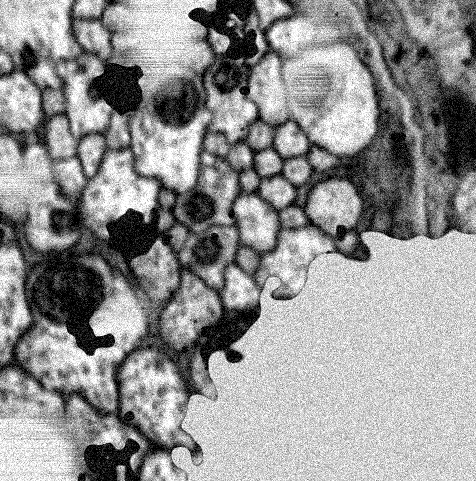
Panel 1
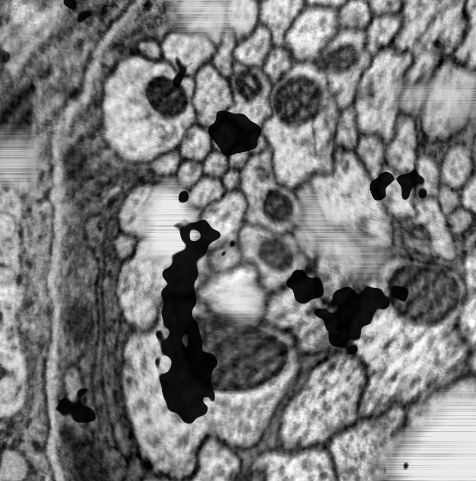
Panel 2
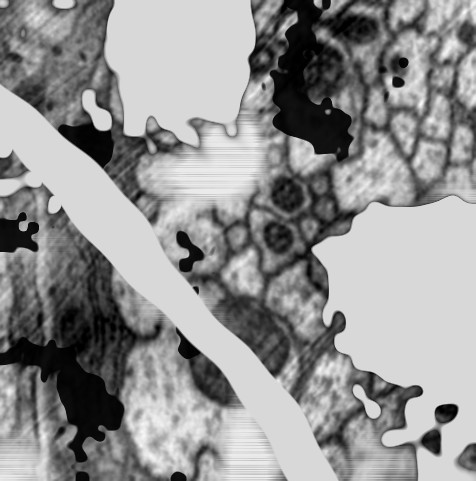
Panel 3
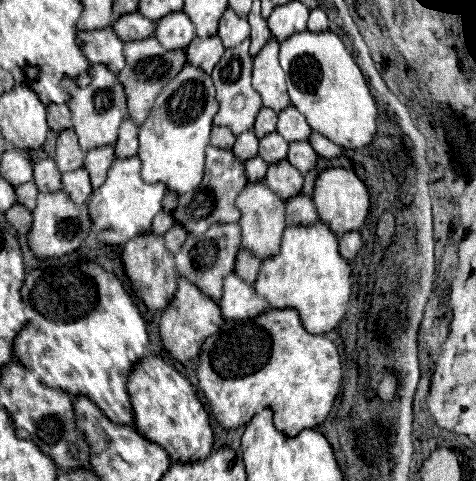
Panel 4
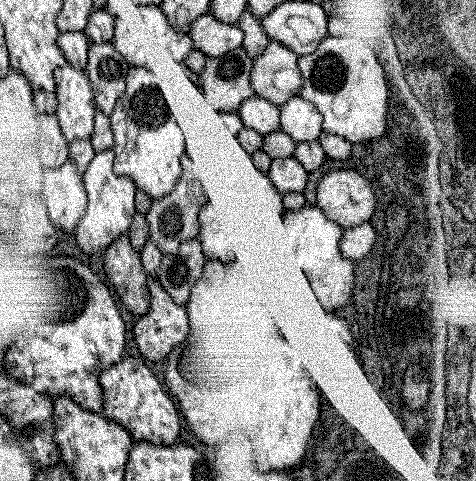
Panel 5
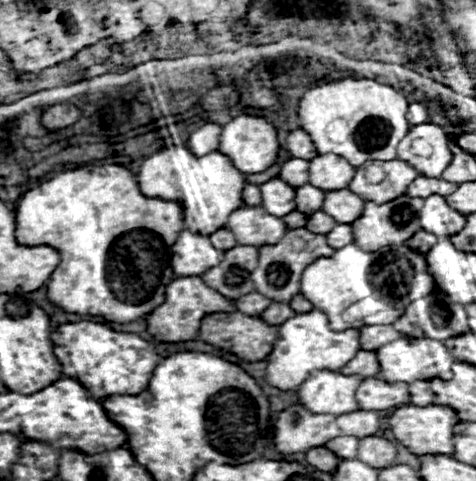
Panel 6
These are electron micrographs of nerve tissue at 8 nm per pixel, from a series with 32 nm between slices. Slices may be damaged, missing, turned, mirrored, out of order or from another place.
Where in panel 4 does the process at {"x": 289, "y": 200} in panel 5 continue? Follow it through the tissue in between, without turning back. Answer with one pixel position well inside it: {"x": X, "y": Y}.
{"x": 300, "y": 209}

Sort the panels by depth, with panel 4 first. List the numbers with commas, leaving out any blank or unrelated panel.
4, 1, 3, 2, 6, 5

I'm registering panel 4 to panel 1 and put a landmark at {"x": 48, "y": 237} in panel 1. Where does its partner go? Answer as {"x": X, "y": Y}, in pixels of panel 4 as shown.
{"x": 48, "y": 243}

